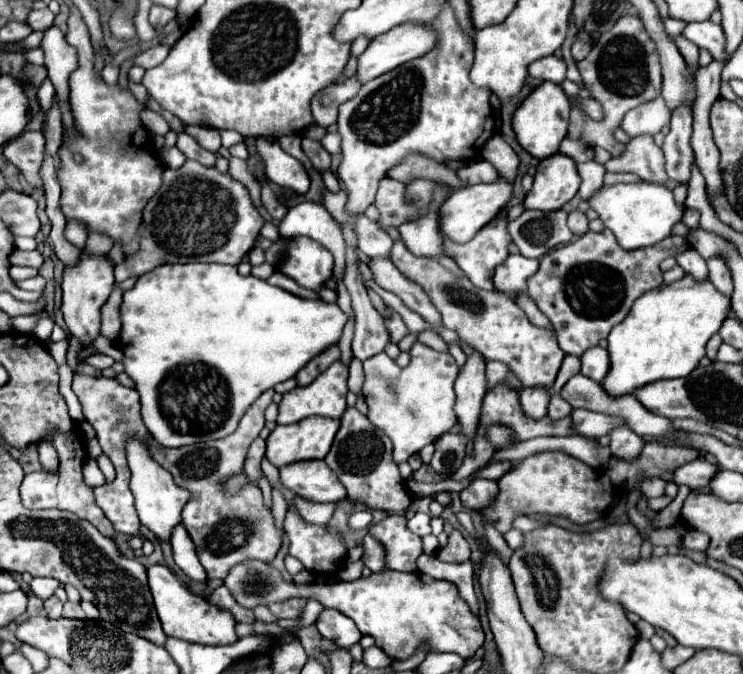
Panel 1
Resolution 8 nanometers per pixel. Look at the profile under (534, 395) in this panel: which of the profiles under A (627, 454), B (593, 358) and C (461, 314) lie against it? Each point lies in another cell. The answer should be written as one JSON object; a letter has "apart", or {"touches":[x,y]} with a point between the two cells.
{"A":"apart","B":"apart","C":{"touches":[537,386]}}

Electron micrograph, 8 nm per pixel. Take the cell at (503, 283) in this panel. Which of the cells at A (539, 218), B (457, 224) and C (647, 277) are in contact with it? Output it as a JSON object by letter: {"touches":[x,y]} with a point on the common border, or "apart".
{"A":{"touches":[528,257]},"B":"apart","C":{"touches":[531,275]}}

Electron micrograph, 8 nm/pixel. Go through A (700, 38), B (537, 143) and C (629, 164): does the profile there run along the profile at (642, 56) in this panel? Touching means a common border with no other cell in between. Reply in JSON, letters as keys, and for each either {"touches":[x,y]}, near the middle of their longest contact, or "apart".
{"A":"apart","B":{"touches":[568,120]},"C":{"touches":[619,155]}}

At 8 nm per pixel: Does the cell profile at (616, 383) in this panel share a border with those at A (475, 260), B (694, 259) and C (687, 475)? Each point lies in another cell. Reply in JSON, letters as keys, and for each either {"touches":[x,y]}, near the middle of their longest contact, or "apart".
{"A":"apart","B":{"touches":[695,280]},"C":"apart"}

